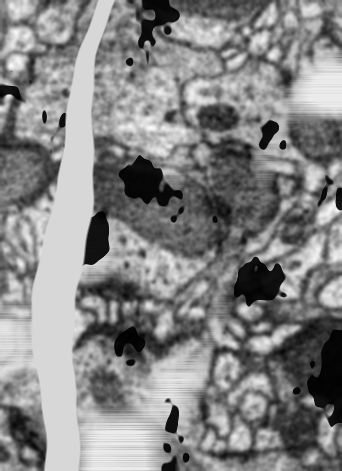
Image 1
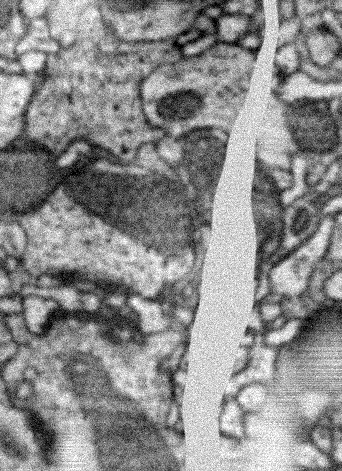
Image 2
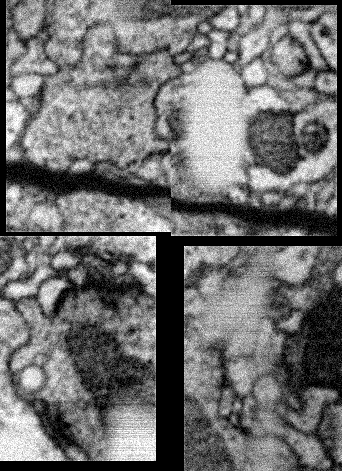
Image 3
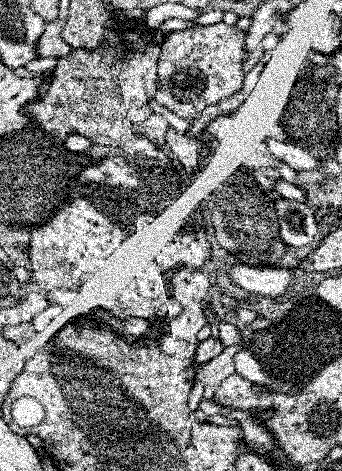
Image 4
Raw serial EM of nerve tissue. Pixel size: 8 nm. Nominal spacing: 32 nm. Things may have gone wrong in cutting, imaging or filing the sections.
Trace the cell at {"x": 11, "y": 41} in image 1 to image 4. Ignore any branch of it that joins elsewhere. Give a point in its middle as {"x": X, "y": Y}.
{"x": 51, "y": 45}

